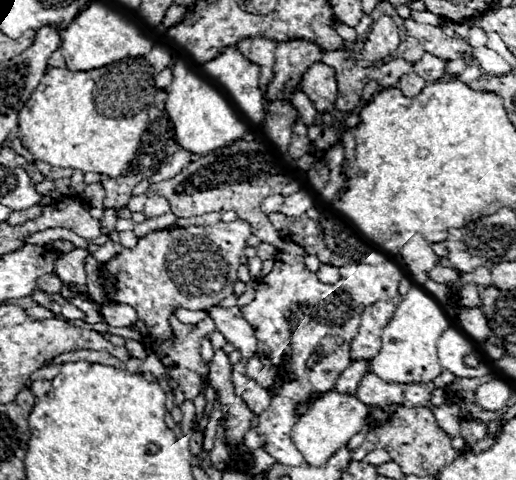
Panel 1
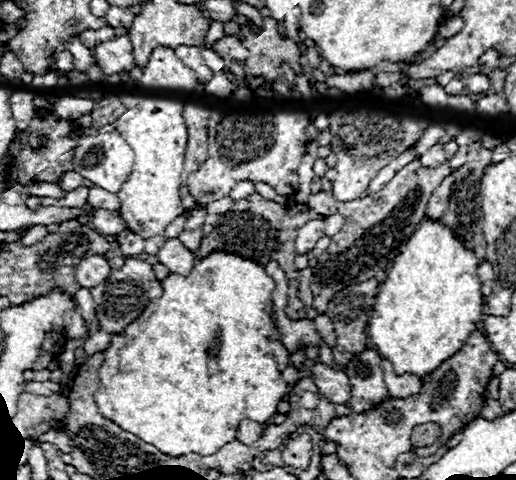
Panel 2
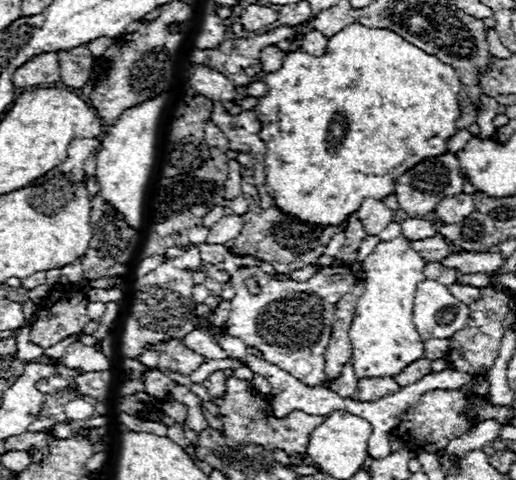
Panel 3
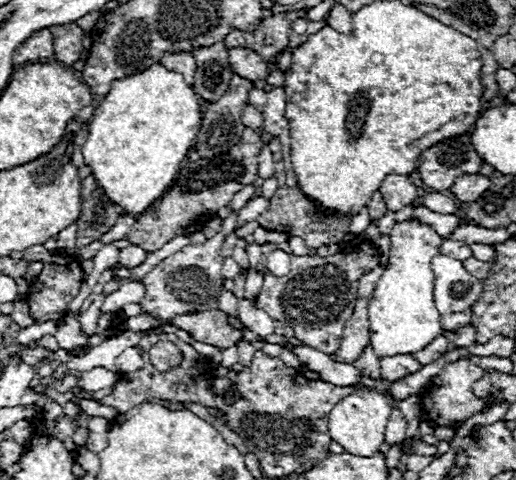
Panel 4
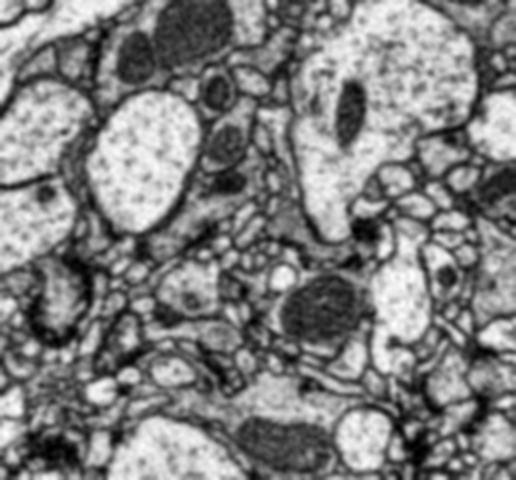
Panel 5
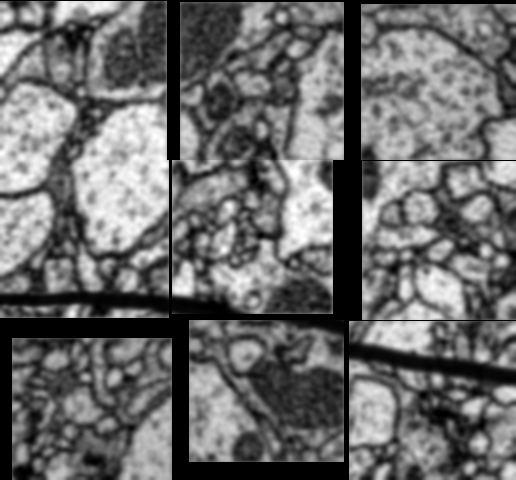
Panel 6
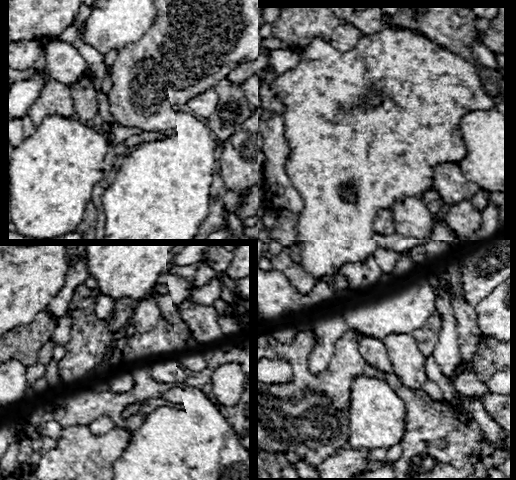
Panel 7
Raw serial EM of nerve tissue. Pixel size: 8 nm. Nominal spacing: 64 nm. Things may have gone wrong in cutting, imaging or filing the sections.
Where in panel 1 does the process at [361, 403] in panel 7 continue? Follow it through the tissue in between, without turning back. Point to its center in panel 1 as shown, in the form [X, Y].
[333, 420]

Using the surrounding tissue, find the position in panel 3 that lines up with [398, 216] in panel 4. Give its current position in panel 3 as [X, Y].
[377, 242]

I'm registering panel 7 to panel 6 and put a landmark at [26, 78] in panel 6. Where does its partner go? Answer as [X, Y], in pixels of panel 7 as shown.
[53, 112]

